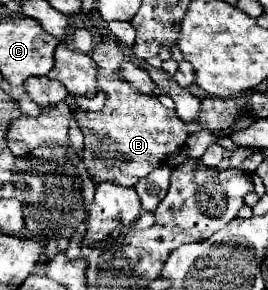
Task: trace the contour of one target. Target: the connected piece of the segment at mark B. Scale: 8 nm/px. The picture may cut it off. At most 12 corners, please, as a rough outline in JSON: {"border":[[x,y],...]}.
{"border":[[114,39],[92,59],[106,91],[78,109],[96,185],[134,187],[190,133],[228,129],[248,97],[202,100],[185,123],[120,79]]}

